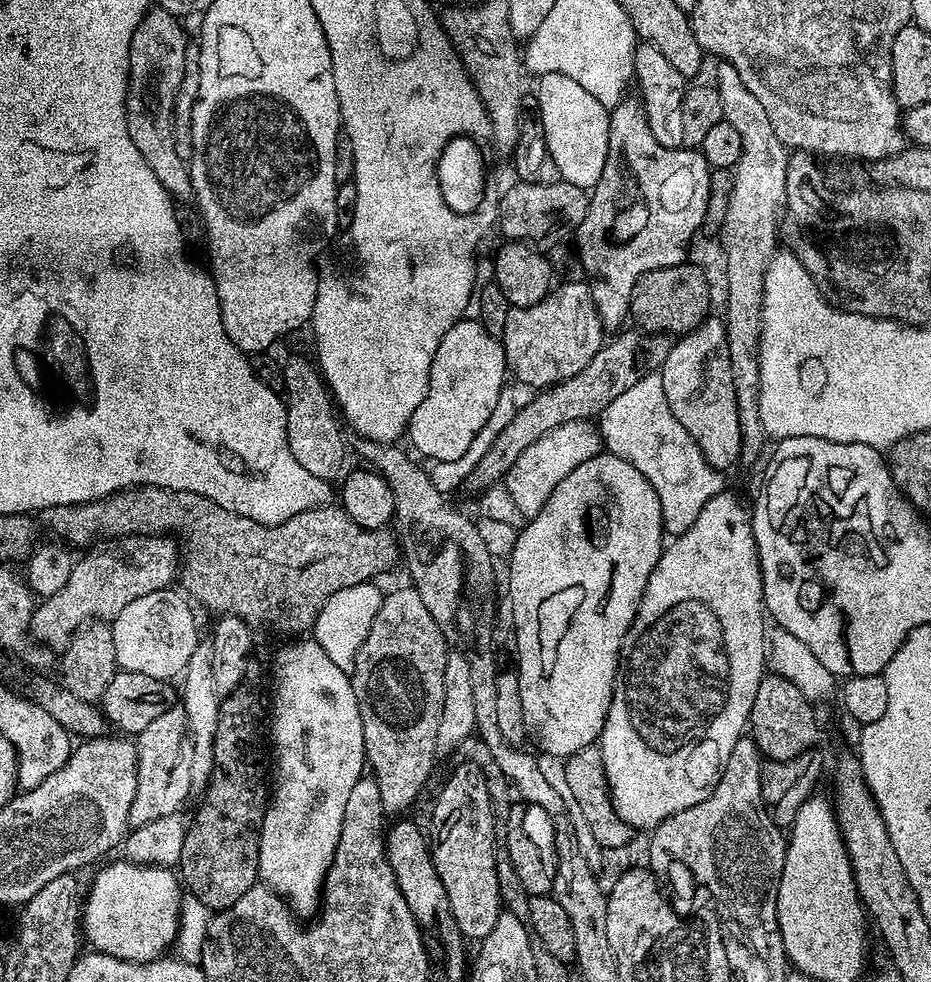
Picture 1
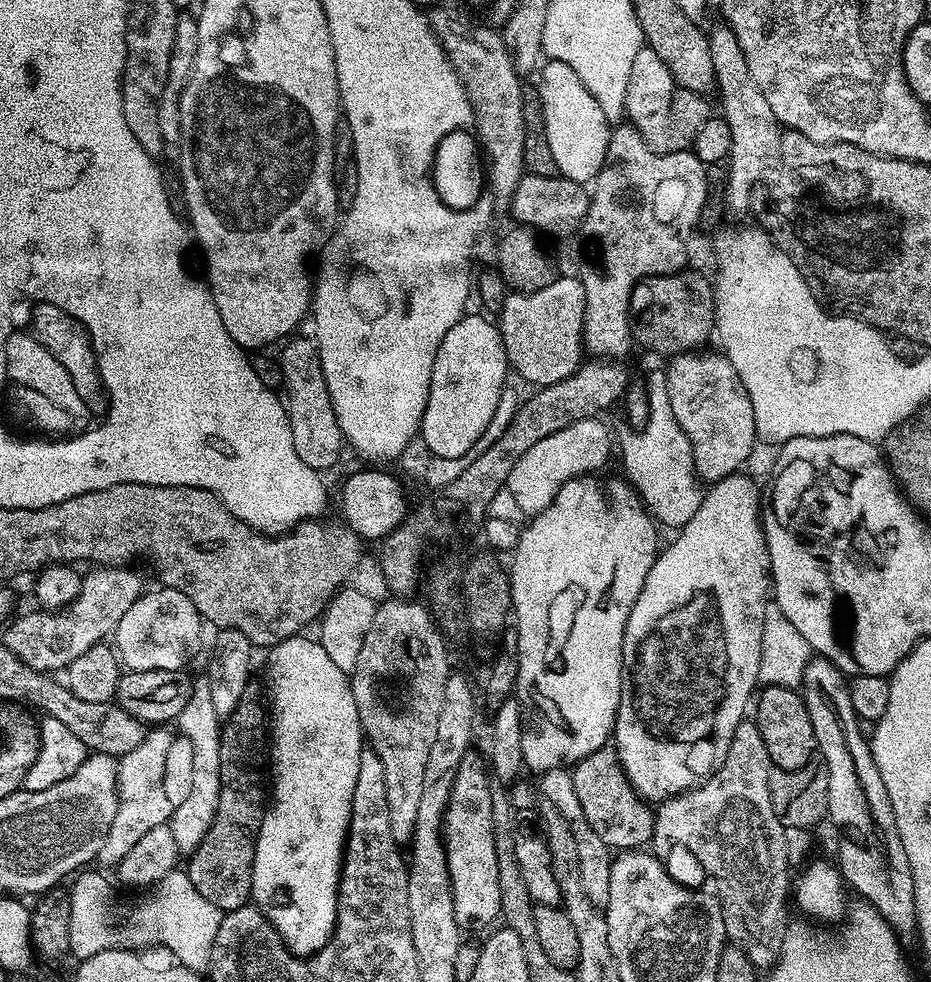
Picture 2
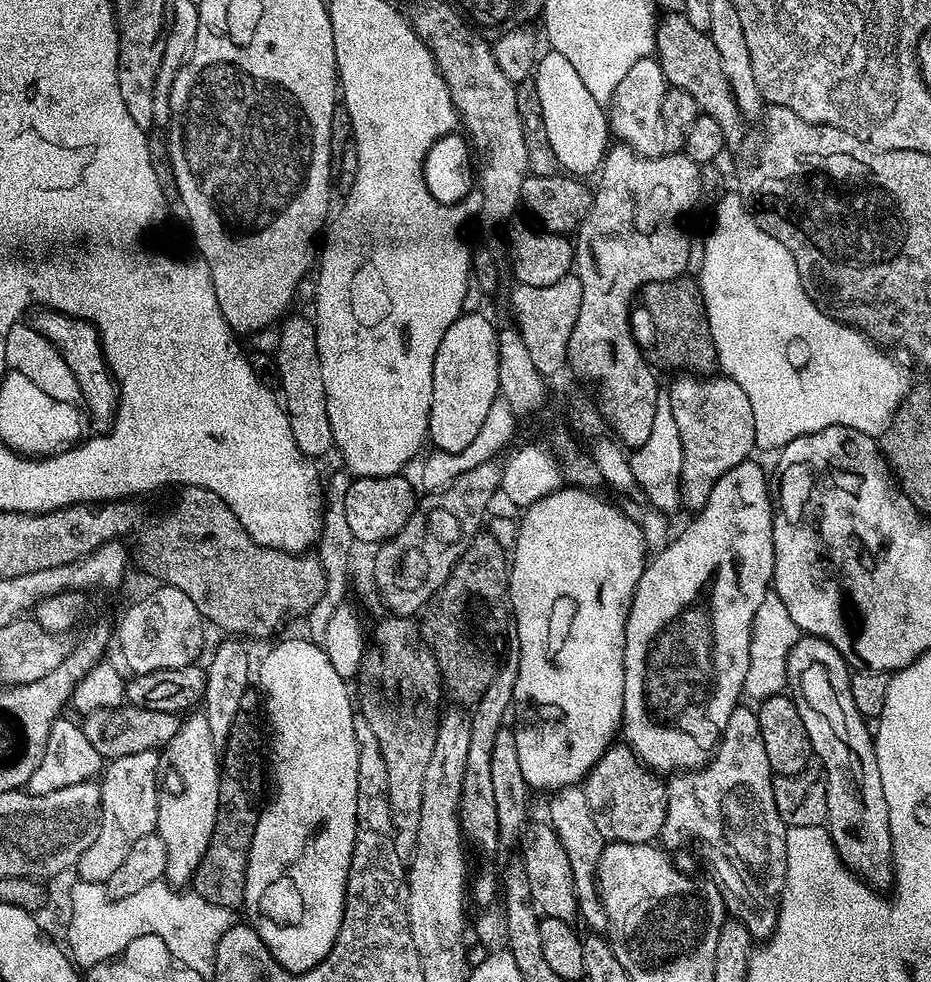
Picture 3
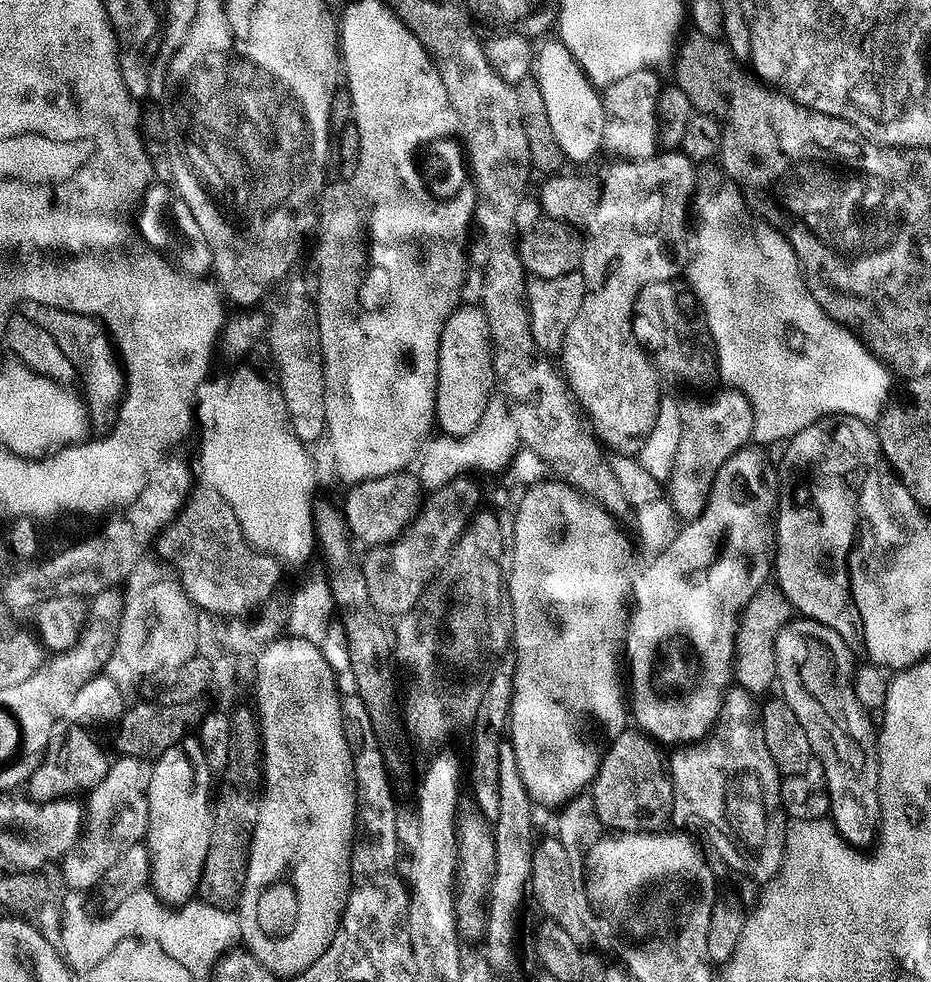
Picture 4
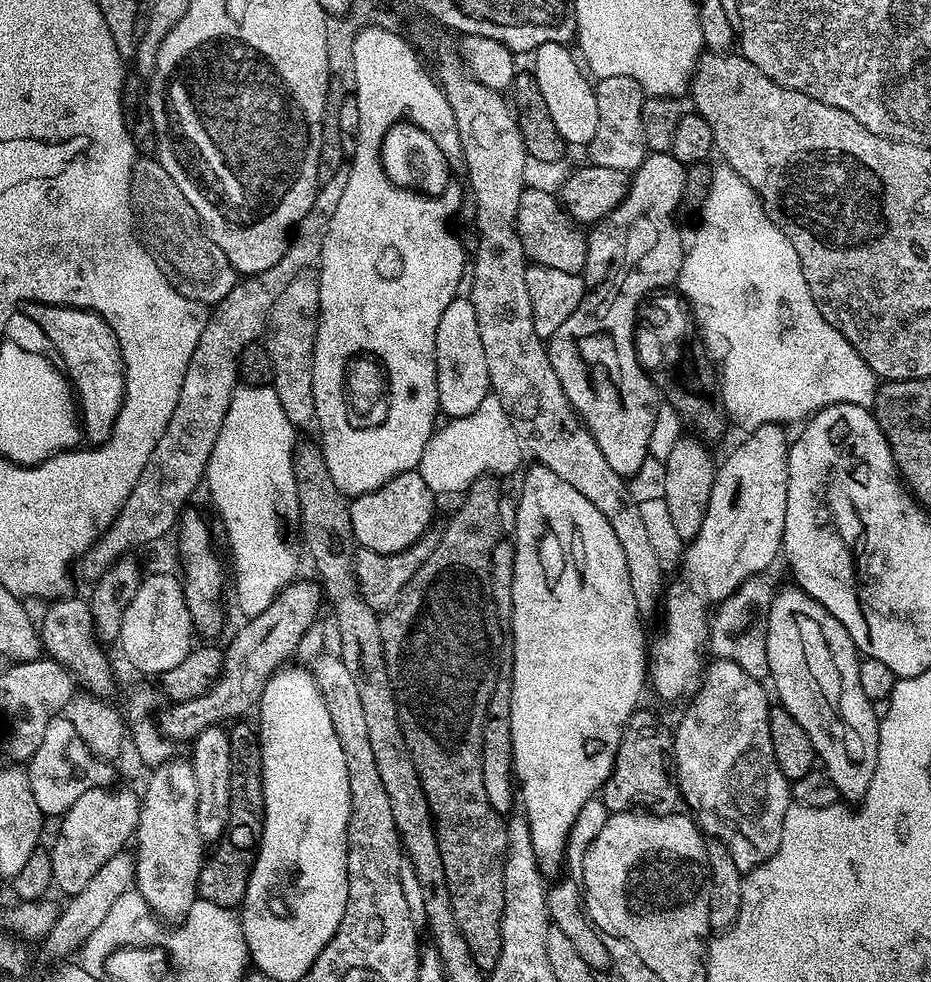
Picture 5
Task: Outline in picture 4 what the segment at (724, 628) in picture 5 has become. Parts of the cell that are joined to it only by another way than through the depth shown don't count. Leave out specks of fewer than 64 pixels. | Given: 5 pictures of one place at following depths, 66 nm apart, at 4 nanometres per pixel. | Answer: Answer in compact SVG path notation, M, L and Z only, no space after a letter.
M765 586L753 593L748 604L738 613L738 623L734 628L734 680L750 694L764 692L771 684L773 687L776 680L776 633L785 621L784 614L789 610L790 605L782 589L778 586Z

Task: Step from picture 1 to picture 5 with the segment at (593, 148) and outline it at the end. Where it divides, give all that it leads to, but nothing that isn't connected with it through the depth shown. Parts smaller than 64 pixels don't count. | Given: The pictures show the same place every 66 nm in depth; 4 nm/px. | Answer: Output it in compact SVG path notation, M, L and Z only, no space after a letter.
M546 42L536 48L531 57L533 60L530 68L538 82L538 90L542 90L542 98L546 98L550 118L554 118L554 126L558 126L558 134L562 134L565 145L586 146L594 138L594 130L598 130L596 89L593 81L587 80L589 77L581 61L577 59L574 52L572 57L571 51L573 52L573 49L569 45Z

